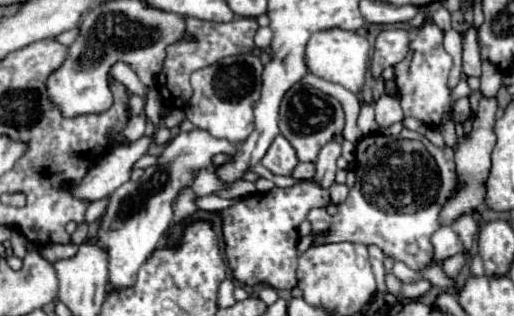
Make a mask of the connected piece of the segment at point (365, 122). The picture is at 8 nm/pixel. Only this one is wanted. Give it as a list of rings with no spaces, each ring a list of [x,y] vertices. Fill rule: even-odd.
[[[364,102],[359,113],[357,120],[359,129],[361,129],[364,136],[373,132],[379,131],[379,126],[375,121],[374,106]]]

